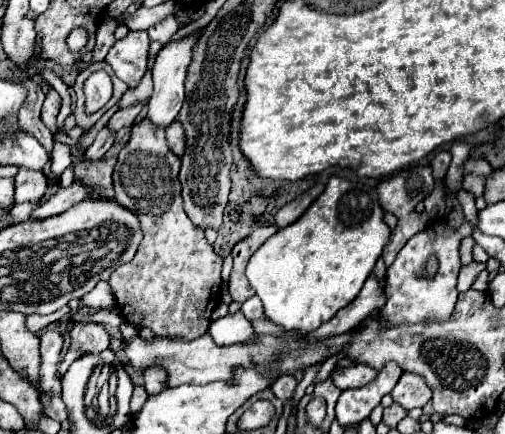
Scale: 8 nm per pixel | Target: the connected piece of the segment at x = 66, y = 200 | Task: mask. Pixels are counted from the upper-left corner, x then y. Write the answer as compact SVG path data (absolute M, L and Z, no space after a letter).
M72 183L70 187L60 187L46 203L42 203L40 207L36 207L30 215L30 219L46 219L46 217L54 217L64 213L66 209L70 209L72 205L80 203L86 199L86 187L78 187L78 183Z

